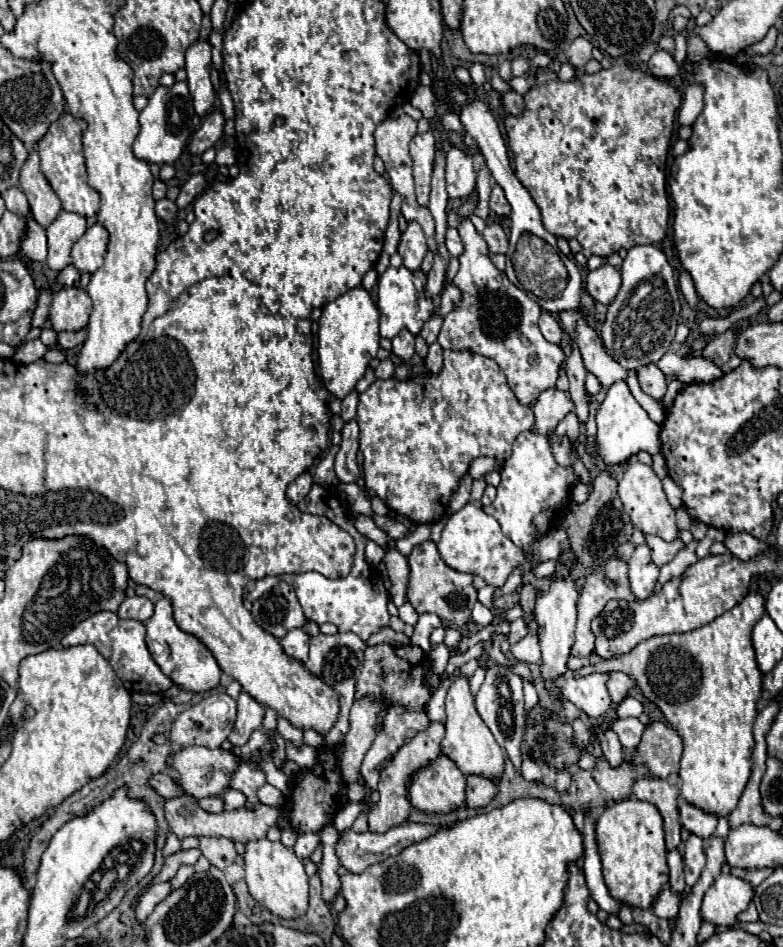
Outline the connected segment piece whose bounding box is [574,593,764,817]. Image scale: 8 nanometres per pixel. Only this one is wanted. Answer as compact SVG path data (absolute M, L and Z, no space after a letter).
M748 593L734 609L716 617L712 623L682 633L682 635L658 635L636 645L628 655L612 657L598 665L588 665L574 671L574 677L586 677L592 671L624 671L630 675L642 693L660 707L668 723L682 735L684 753L680 761L680 797L716 817L730 815L736 807L748 779L752 773L752 725L758 715L758 699L762 695L762 671L758 669L754 647L752 647L752 627L764 615L764 597L760 593Z

